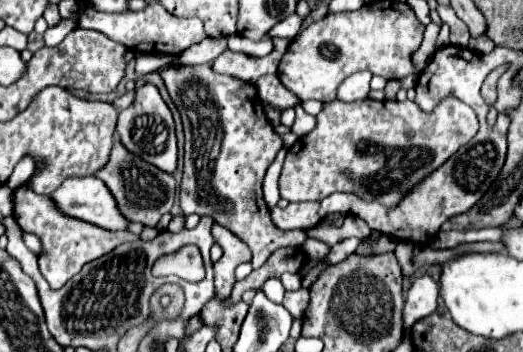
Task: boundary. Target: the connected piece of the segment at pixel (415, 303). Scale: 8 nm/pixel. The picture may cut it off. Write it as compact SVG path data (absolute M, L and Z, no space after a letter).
M422 275L414 279L404 301L404 309L402 309L404 329L410 329L418 319L432 315L438 309L436 301L438 301L436 281L430 275Z

